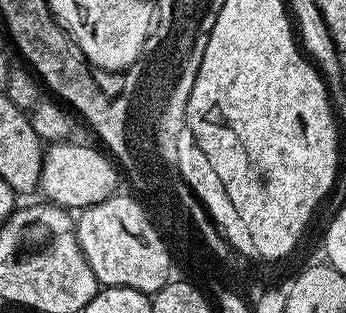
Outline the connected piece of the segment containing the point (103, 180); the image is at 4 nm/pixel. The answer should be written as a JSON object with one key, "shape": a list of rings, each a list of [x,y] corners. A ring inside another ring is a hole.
{"shape":[[[60,141],[50,144],[43,152],[43,164],[41,165],[41,177],[39,178],[38,190],[43,191],[42,198],[48,203],[54,203],[64,209],[82,209],[92,207],[101,201],[105,201],[111,195],[116,194],[119,183],[119,175],[115,172],[116,164],[98,146],[86,147],[76,141]]]}

